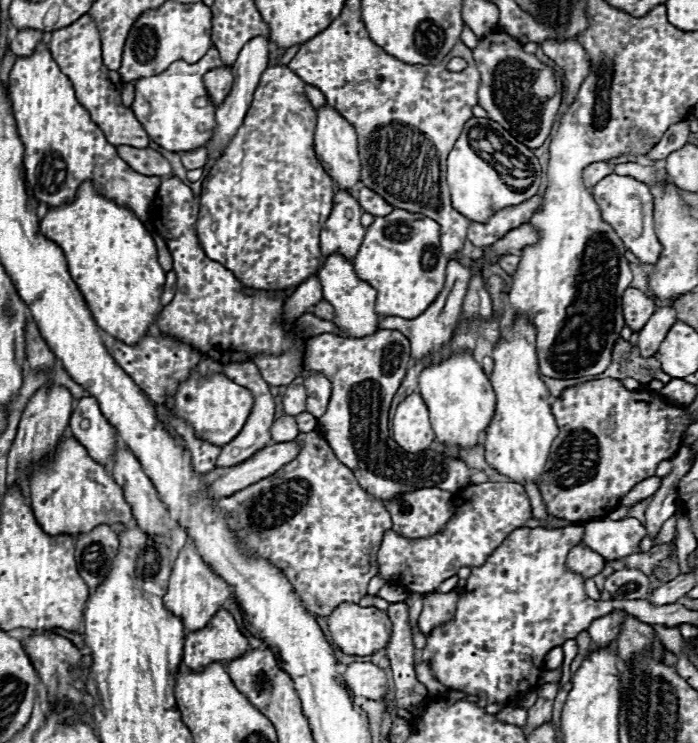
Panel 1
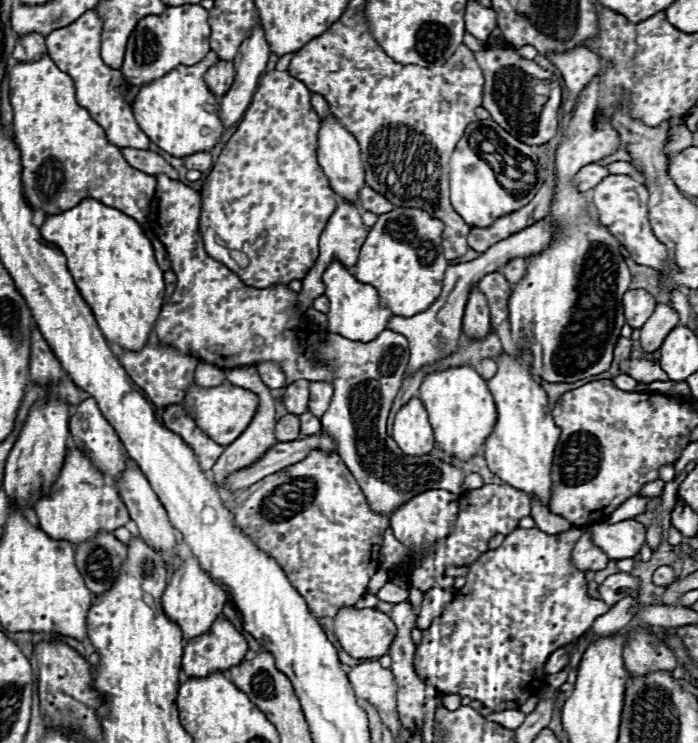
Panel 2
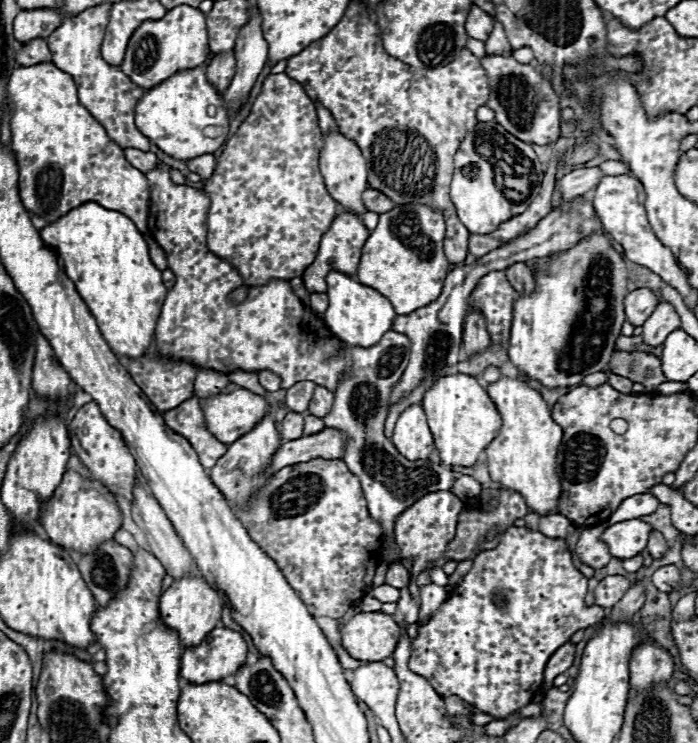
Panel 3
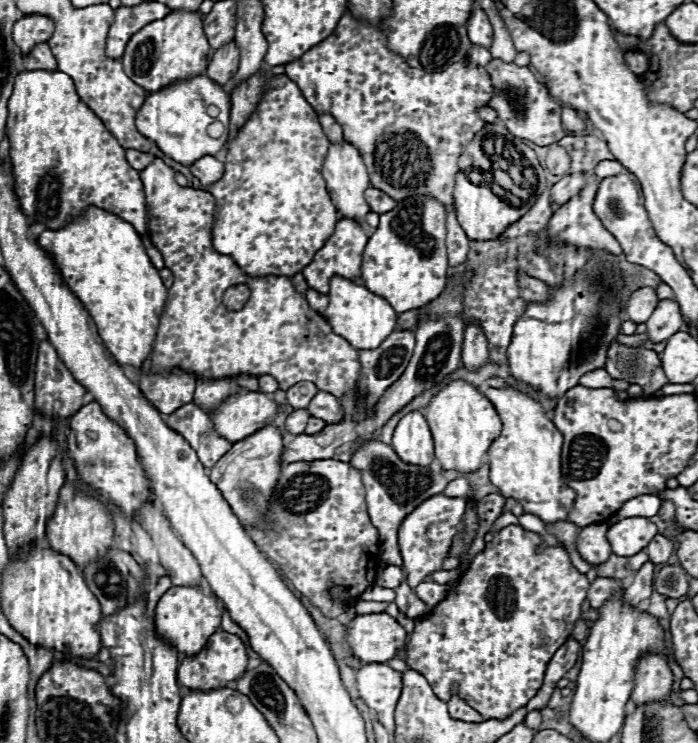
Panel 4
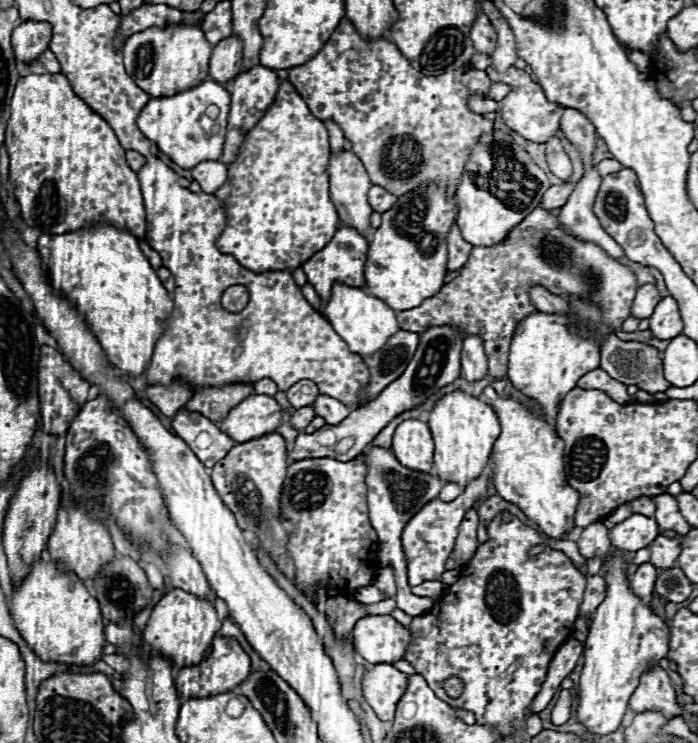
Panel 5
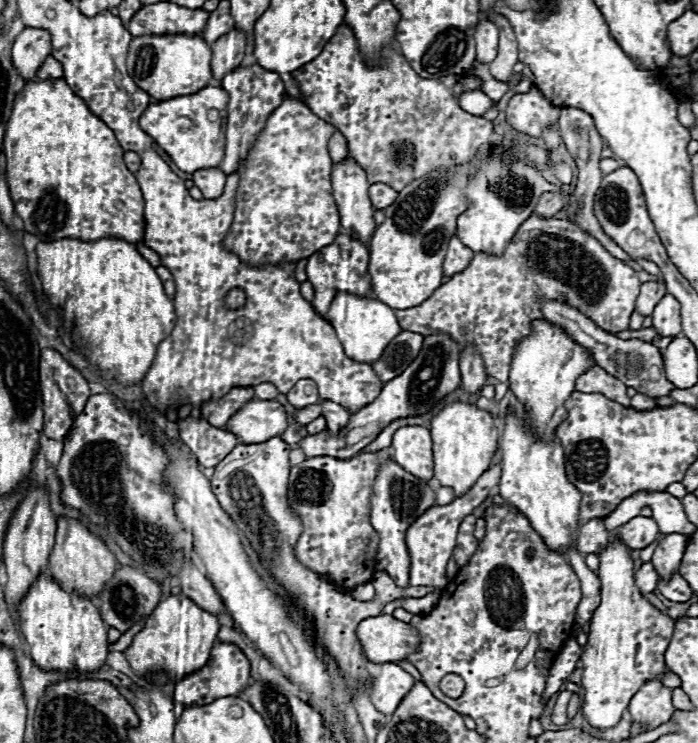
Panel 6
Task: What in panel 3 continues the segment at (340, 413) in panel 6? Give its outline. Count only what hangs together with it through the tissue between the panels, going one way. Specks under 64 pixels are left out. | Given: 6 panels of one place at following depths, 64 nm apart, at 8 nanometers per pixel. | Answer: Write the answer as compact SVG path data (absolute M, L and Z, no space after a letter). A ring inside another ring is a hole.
M316 386L316 388L314 388L314 396L312 396L312 400L310 400L308 412L310 412L312 416L324 418L324 416L330 412L332 402L334 402L334 392L328 390L328 388L324 388L324 386Z

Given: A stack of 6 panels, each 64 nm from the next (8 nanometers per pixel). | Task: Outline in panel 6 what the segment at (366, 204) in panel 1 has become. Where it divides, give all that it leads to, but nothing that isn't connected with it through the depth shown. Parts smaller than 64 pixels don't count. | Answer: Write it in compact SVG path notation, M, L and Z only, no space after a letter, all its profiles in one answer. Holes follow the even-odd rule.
M372 184L370 186L370 202L376 210L388 208L396 200L396 196L398 196L398 192L386 184Z

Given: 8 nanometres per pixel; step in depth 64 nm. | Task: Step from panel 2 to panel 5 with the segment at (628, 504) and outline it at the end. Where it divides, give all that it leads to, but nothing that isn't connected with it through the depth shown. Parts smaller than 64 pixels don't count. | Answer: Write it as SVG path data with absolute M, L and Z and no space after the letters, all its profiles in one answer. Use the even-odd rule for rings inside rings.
M640 496L640 498L632 500L630 510L632 510L634 514L642 514L642 516L652 518L652 516L654 516L654 512L656 512L656 504L654 504L654 500L652 500L652 498L648 498L648 496Z

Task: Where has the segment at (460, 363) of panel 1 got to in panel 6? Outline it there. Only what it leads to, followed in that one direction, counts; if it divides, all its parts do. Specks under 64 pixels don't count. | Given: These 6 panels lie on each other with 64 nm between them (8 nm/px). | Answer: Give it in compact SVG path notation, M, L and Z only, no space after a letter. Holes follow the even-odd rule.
M446 402L444 408L432 418L430 432L434 440L434 478L440 486L454 488L456 496L462 496L482 476L492 462L498 444L498 428L494 416L488 410L470 402Z

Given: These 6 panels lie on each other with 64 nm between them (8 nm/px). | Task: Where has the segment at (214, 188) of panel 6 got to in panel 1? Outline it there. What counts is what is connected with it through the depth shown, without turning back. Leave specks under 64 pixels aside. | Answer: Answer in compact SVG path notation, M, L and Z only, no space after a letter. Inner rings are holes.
M194 148L194 150L188 150L188 152L182 152L182 164L190 170L190 168L204 168L206 162L208 162L208 152L206 148Z

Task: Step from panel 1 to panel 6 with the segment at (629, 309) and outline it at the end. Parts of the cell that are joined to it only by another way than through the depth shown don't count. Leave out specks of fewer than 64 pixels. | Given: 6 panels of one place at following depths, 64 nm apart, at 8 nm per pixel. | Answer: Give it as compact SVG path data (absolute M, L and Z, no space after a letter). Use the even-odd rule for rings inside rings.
M644 282L640 286L640 294L636 300L636 312L642 316L650 316L654 306L662 300L662 296L666 294L666 286L658 284L658 282Z

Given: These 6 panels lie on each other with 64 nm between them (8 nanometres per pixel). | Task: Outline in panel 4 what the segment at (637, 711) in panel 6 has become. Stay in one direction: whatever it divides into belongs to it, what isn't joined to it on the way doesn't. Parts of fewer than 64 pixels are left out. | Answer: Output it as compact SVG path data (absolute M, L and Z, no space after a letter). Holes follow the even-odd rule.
M646 652L636 660L634 690L632 700L636 704L646 704L650 700L670 700L672 690L672 670L664 654Z

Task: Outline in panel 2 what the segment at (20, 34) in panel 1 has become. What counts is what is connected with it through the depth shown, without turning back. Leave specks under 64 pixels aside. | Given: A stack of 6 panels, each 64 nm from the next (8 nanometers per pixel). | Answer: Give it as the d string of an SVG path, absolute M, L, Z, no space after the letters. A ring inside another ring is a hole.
M26 34L26 36L18 36L16 46L12 56L16 60L36 60L38 56L46 54L46 44L44 44L44 36L42 34Z

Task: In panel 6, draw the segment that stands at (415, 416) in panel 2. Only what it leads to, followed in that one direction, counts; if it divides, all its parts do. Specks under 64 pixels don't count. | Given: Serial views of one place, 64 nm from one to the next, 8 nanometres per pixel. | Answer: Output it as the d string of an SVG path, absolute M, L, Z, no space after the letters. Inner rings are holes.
M402 426L394 432L392 440L394 460L406 468L406 472L430 480L432 478L432 438L424 426Z

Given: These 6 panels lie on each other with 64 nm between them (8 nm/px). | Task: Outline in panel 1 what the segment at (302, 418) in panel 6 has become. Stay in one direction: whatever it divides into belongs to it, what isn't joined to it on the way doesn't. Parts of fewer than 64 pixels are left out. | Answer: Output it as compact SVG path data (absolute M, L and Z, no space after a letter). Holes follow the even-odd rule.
M282 416L278 418L272 428L270 428L270 436L272 436L272 442L292 442L296 436L298 436L298 426L294 424L294 418L292 416Z

